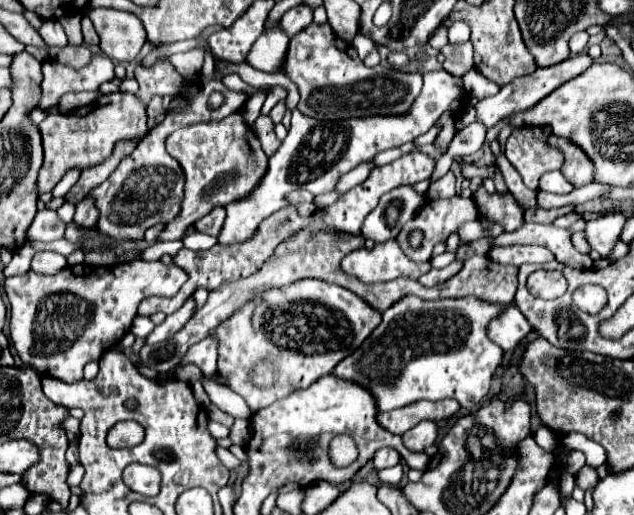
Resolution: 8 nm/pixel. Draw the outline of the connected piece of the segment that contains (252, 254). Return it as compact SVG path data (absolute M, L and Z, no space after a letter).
M290 205L290 207L286 207L286 209L280 209L280 211L274 213L272 217L268 217L268 219L262 223L258 235L254 235L250 241L246 241L246 243L242 243L242 245L226 245L226 247L224 247L224 245L214 245L212 249L206 249L206 251L180 249L180 251L174 255L174 263L180 265L180 267L190 275L190 279L186 281L186 285L178 291L178 295L174 295L174 297L170 297L170 299L166 299L166 297L152 297L152 299L142 301L140 307L154 307L154 311L162 311L162 313L170 315L170 313L174 313L178 307L182 307L184 301L186 301L198 287L206 287L206 289L210 291L210 289L216 289L216 287L222 285L222 283L232 283L232 281L238 281L238 279L242 279L242 277L248 277L250 273L254 273L254 271L260 269L260 265L270 257L270 253L274 253L274 249L276 249L278 243L282 243L286 237L290 237L290 233L296 233L306 221L310 221L310 217L308 217L308 219L300 217L300 215L296 213L296 209Z

